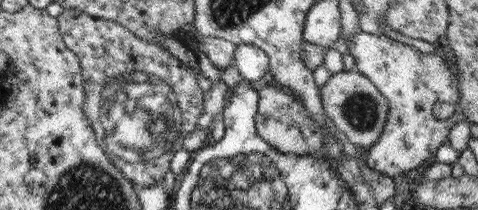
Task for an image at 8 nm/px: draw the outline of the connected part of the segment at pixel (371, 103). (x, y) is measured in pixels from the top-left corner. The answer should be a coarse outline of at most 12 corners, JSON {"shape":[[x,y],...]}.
{"shape":[[354,69],[320,87],[327,117],[355,146],[381,135],[387,105]]}

